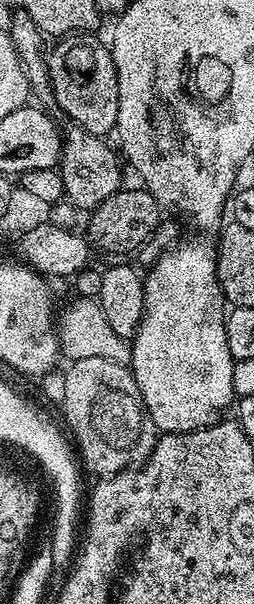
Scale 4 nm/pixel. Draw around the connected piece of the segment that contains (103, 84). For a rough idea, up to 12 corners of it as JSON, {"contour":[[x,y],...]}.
{"contour":[[93,32],[48,53],[69,120],[106,137],[122,102],[114,55]]}

